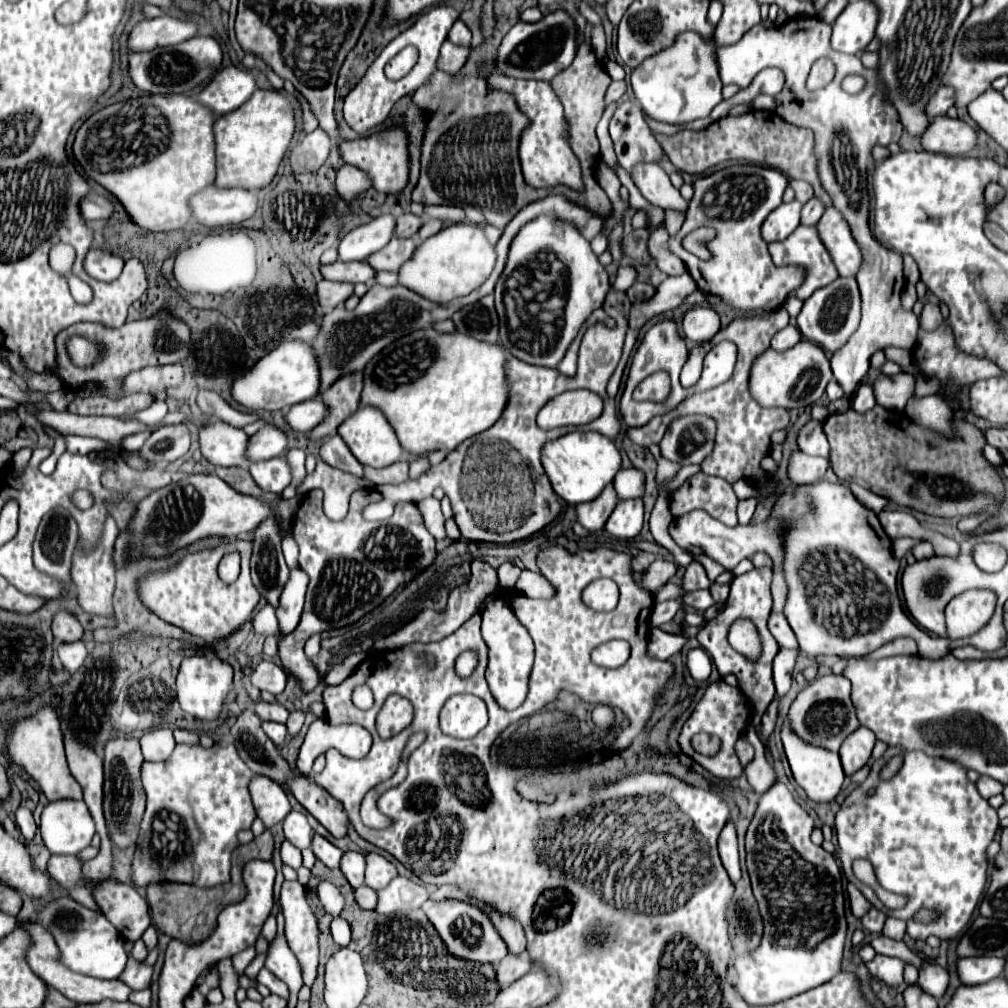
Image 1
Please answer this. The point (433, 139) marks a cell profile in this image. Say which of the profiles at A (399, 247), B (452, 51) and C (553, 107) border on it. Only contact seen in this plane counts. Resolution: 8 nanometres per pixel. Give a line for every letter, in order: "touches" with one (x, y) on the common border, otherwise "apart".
A: apart
B: touches (447, 72)
C: touches (519, 137)

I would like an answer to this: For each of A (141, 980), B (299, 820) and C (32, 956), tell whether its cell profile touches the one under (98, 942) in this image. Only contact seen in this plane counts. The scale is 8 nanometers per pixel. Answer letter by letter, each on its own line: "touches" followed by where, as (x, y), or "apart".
A: touches (124, 968)
B: apart
C: touches (65, 964)

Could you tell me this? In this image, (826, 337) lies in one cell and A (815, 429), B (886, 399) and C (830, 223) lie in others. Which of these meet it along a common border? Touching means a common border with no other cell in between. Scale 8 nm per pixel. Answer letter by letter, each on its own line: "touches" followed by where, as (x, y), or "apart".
A: apart
B: apart
C: touches (846, 276)

